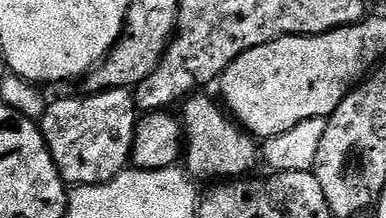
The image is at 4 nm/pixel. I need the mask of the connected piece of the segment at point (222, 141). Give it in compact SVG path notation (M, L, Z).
M195 95L182 106L181 129L185 134L185 169L192 178L199 177L219 177L215 179L239 179L250 174L251 169L257 165L257 145L250 133L244 131L218 104L214 105L207 95Z

